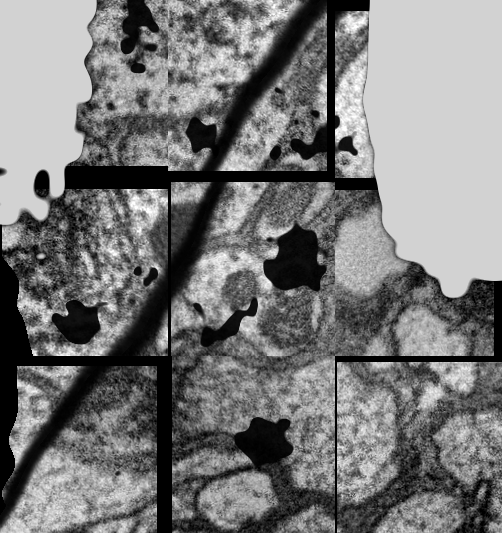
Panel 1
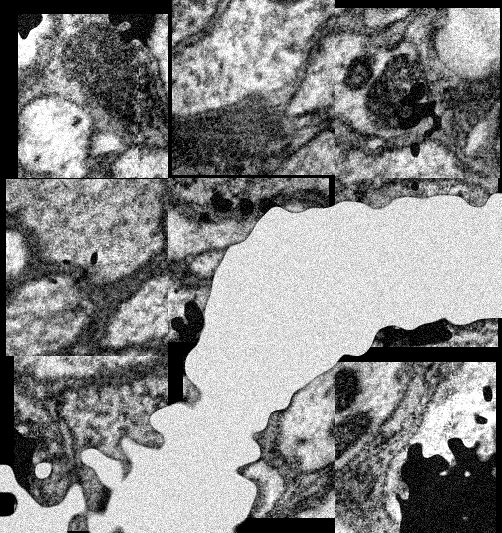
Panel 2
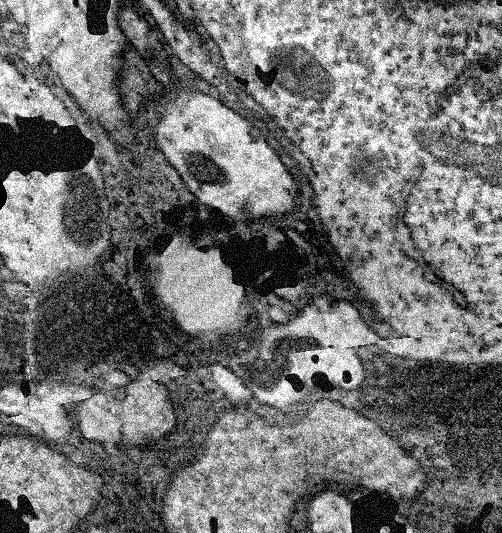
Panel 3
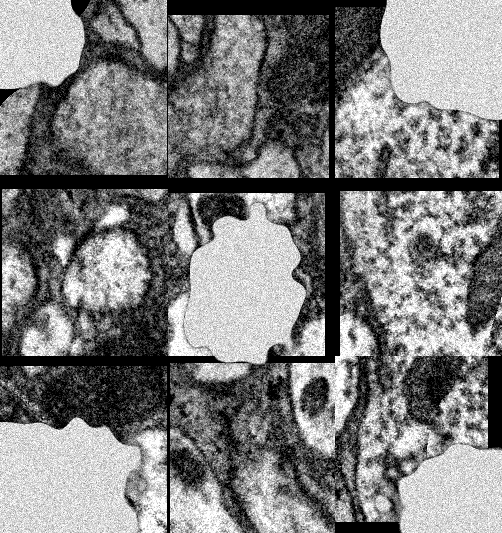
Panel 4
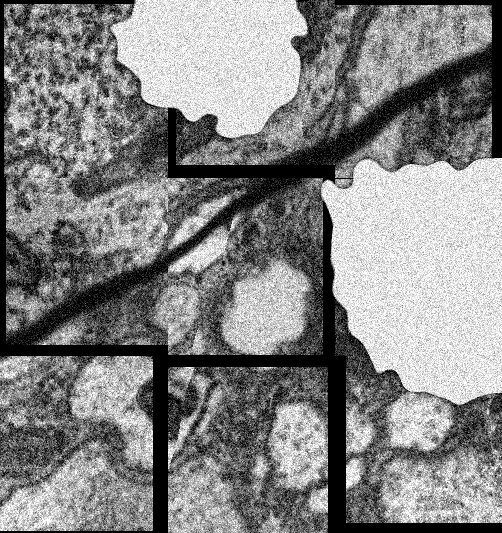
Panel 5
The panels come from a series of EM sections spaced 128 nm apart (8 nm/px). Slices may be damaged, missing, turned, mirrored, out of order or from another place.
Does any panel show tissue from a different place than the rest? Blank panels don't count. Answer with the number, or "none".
none

